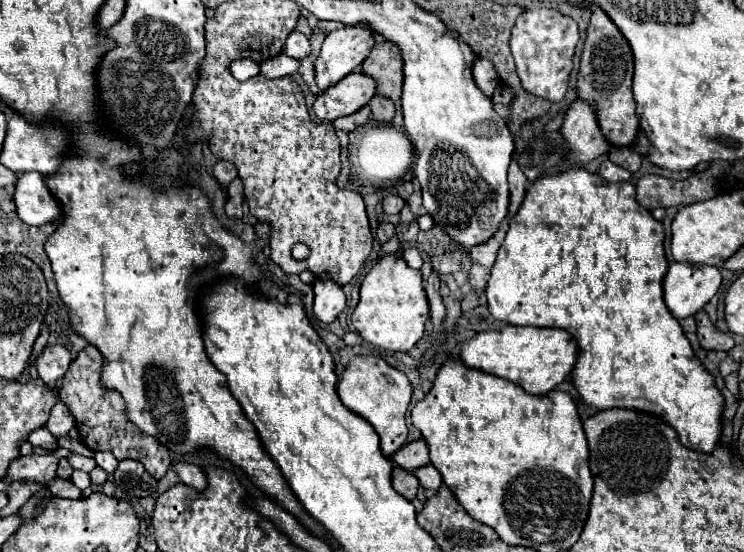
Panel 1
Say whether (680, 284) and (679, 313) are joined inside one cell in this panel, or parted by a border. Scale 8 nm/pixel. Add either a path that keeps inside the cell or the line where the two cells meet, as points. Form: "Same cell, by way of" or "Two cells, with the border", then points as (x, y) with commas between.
Same cell, by way of (677, 299)

